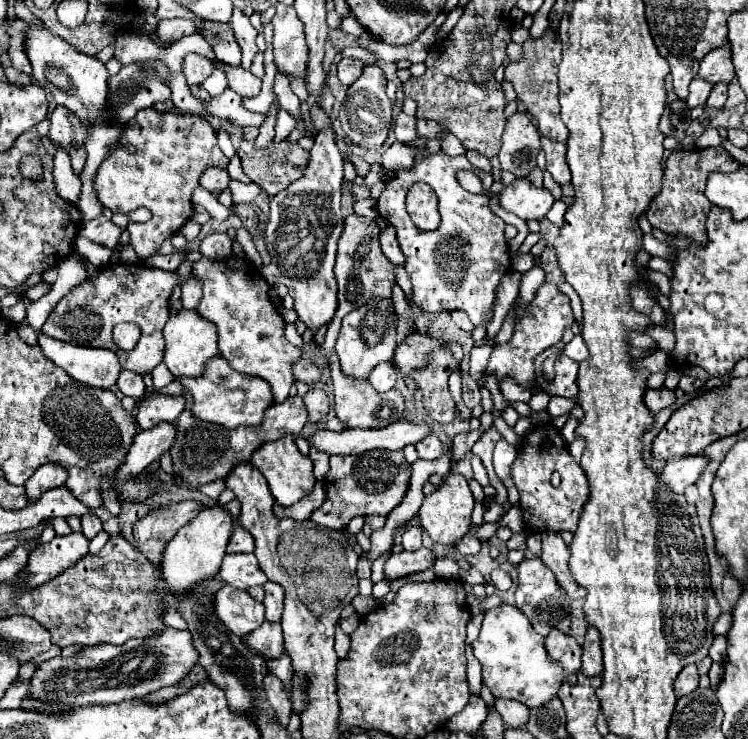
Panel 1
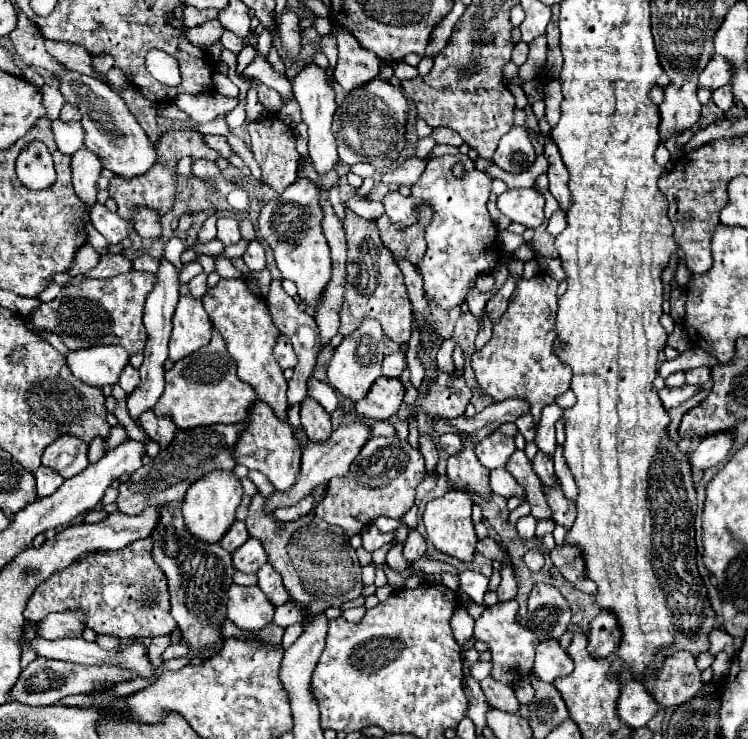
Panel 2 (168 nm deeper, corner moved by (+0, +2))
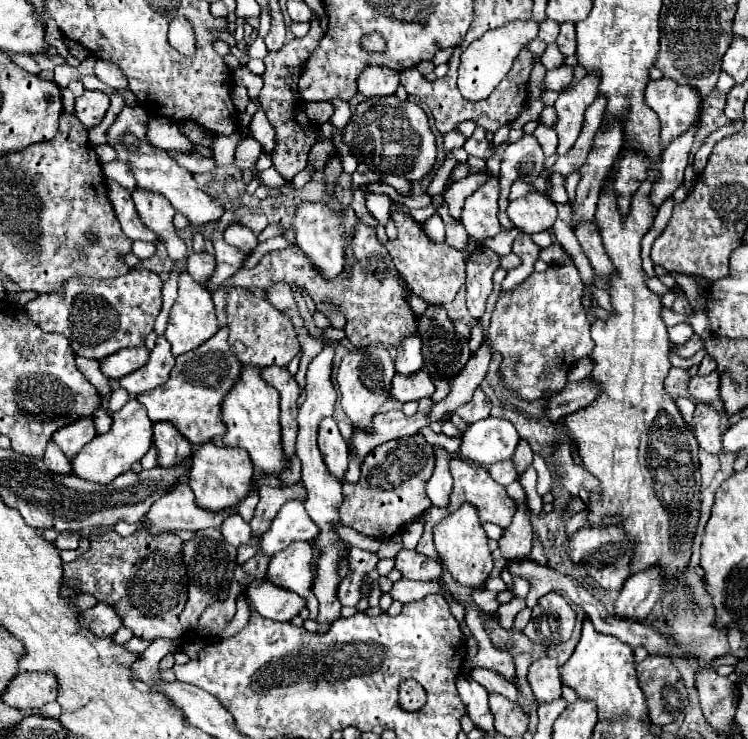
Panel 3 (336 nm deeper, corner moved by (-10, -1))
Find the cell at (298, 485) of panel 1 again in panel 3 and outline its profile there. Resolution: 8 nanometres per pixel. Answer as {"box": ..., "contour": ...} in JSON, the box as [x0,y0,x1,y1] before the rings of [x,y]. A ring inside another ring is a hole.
{"box":[220,367,286,475],"contour":[[[242,367],[238,381],[222,401],[220,417],[226,425],[222,441],[228,447],[242,447],[250,453],[254,467],[268,475],[278,475],[286,469],[284,451],[280,445],[280,395],[260,377],[260,367]]]}

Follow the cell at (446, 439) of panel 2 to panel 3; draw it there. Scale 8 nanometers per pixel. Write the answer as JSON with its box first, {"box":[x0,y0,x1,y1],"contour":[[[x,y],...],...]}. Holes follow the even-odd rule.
{"box":[460,417,520,465],"contour":[[[486,417],[470,425],[462,437],[460,451],[476,463],[492,465],[504,459],[512,459],[520,437],[508,419]]]}

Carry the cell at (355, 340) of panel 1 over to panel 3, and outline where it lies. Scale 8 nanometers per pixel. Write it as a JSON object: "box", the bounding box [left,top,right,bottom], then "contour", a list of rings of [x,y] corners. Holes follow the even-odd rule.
{"box":[336,345,394,433],"contour":[[[370,345],[362,351],[356,353],[348,353],[338,367],[338,375],[336,375],[336,383],[338,383],[338,391],[342,395],[340,407],[346,413],[346,417],[352,421],[352,425],[360,431],[372,433],[372,417],[378,413],[378,409],[384,405],[384,401],[390,395],[390,383],[394,377],[394,361],[390,359],[388,351],[384,347],[376,347]]]}

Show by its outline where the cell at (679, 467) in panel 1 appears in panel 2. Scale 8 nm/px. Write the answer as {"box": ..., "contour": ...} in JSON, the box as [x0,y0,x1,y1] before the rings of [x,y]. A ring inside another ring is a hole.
{"box":[688,432,732,472],"contour":[[[720,432],[720,434],[702,438],[700,446],[688,456],[688,464],[690,464],[692,472],[696,472],[696,470],[704,472],[704,470],[716,466],[718,462],[722,462],[726,458],[730,446],[732,446],[730,432]]]}

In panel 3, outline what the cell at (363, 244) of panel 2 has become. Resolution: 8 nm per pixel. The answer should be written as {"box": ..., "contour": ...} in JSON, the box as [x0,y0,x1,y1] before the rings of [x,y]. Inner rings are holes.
{"box":[222,223,418,347],"contour":[[[358,223],[352,245],[354,245],[354,267],[350,267],[352,277],[348,281],[342,279],[342,275],[338,275],[338,279],[322,281],[322,275],[318,275],[318,271],[310,267],[310,259],[306,259],[306,255],[302,255],[302,251],[298,251],[296,247],[288,247],[264,255],[260,263],[252,269],[240,269],[234,277],[226,279],[222,287],[242,285],[242,287],[258,287],[264,291],[272,283],[284,281],[290,287],[306,291],[312,297],[312,301],[324,299],[330,303],[338,303],[338,307],[342,307],[348,319],[348,327],[344,329],[346,337],[354,347],[368,347],[376,343],[398,347],[398,343],[402,343],[408,335],[414,333],[418,321],[406,301],[404,289],[396,279],[396,267],[390,259],[390,253],[386,251],[384,245],[380,245],[376,231],[372,227],[366,227],[364,223]]]}

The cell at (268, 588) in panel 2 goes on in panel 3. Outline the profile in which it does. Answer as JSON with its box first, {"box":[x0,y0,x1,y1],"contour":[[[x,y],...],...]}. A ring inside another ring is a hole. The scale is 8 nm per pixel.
{"box":[268,541,318,619],"contour":[[[308,541],[290,543],[290,547],[278,551],[278,555],[272,555],[268,565],[268,579],[274,585],[286,587],[298,595],[302,595],[308,603],[310,619],[318,617],[318,601],[312,593],[312,545]]]}

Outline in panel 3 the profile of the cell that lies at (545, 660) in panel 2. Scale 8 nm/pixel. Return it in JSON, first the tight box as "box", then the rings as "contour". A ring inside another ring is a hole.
{"box":[528,657,560,703],"contour":[[[542,657],[534,661],[528,669],[528,685],[538,703],[550,703],[560,699],[560,673],[558,663],[550,657]]]}

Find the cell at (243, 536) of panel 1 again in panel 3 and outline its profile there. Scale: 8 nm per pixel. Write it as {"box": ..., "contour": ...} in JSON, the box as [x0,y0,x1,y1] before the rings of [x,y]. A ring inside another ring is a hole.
{"box":[220,513,252,547],"contour":[[[232,513],[230,517],[226,517],[220,529],[222,529],[224,539],[226,539],[232,547],[244,545],[244,543],[248,543],[248,541],[252,539],[252,529],[250,529],[250,525],[248,525],[238,513]]]}

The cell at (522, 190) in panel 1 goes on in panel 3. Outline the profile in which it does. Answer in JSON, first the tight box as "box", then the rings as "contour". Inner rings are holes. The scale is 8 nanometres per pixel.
{"box":[508,193,558,235],"contour":[[[526,193],[524,197],[510,201],[508,217],[520,231],[532,235],[538,231],[548,231],[554,225],[558,213],[556,205],[546,195]]]}

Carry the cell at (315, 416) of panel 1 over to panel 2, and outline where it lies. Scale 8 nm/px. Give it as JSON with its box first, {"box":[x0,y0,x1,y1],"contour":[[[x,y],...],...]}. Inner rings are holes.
{"box":[300,398,332,440],"contour":[[[306,398],[302,402],[302,410],[300,410],[300,418],[302,418],[302,426],[304,432],[310,440],[326,440],[332,432],[332,424],[330,424],[330,414],[312,398]]]}

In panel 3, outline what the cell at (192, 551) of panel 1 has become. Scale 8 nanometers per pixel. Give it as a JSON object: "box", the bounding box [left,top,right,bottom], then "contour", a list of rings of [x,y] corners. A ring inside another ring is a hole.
{"box":[188,441,254,511],"contour":[[[212,441],[192,447],[188,485],[196,495],[196,503],[208,511],[222,511],[246,499],[246,495],[252,489],[250,487],[252,475],[254,475],[254,469],[252,469],[250,457],[246,455],[246,451],[238,451],[238,447],[216,445]]]}

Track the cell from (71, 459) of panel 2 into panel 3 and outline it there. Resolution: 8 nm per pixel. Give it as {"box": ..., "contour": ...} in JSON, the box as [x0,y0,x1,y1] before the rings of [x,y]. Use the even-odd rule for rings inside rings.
{"box":[52,419,96,459],"contour":[[[78,419],[78,423],[70,423],[70,427],[60,427],[52,439],[58,447],[62,447],[64,455],[72,459],[86,443],[96,437],[96,427],[92,419]]]}

